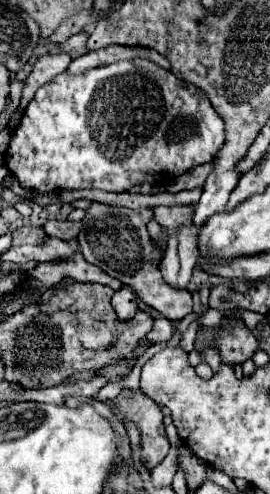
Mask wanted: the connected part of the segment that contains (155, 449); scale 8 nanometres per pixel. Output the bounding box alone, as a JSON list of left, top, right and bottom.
[112,389,170,470]

